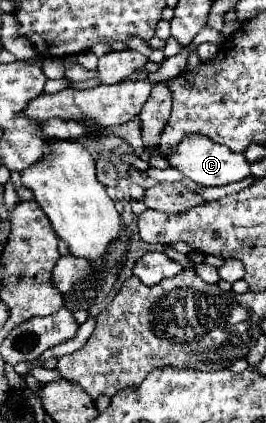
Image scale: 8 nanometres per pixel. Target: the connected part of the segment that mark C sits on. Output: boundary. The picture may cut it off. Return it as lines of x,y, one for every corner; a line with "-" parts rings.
204,136
178,144
168,156
168,164
172,168
178,168
186,178
194,180
200,186
226,186
230,182
238,182
250,176
250,164
244,154
236,154
222,144
206,140

